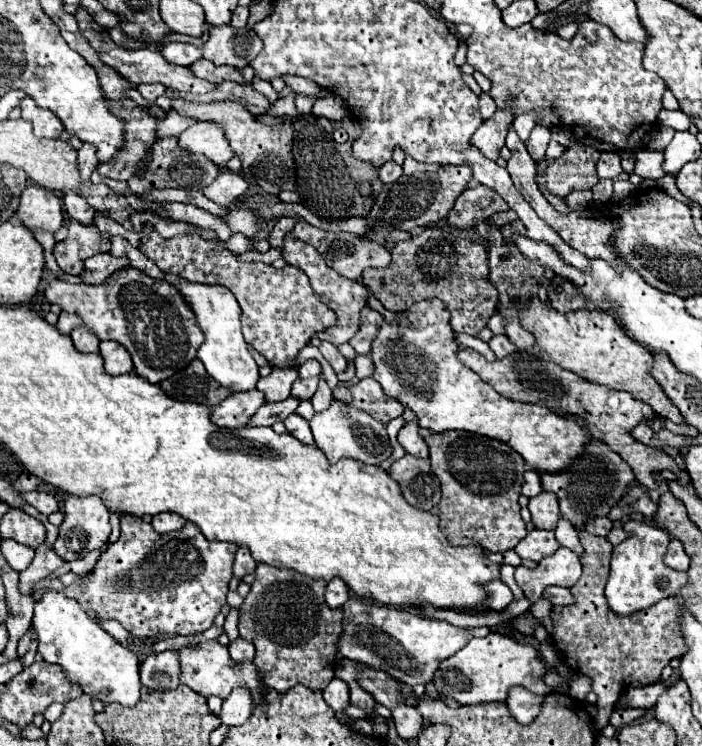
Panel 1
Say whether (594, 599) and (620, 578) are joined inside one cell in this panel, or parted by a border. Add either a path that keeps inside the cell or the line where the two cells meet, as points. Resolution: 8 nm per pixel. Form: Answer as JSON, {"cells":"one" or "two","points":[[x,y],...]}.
{"cells":"two","points":[[614,547],[610,562],[610,575],[604,590],[611,611],[617,615],[627,616],[646,609]]}

